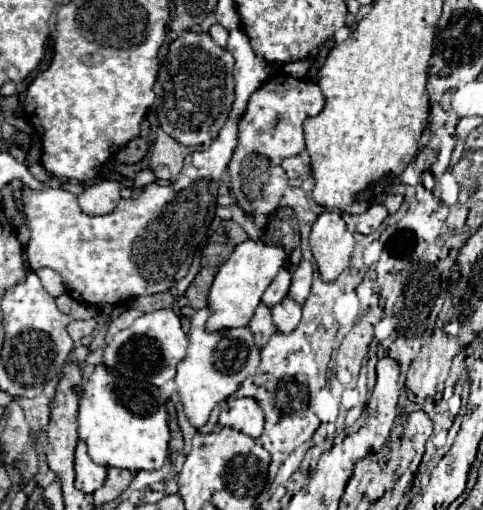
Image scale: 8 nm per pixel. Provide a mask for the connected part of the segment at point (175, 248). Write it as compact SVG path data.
M233 29L229 35L227 51L233 53L235 57L235 103L233 111L229 115L229 121L213 141L213 145L207 151L195 151L185 157L183 171L177 177L175 183L169 187L159 187L157 183L147 185L139 197L131 199L121 199L117 209L107 215L87 215L81 211L77 197L65 189L53 189L47 187L43 191L33 191L33 189L23 189L21 193L21 203L23 203L23 213L27 217L27 225L31 229L31 239L25 249L27 263L33 271L49 267L57 271L63 279L63 285L67 293L85 305L121 305L131 301L133 297L139 295L153 295L161 291L169 291L179 279L183 279L191 267L193 255L195 255L195 243L193 235L197 225L205 223L205 211L209 213L209 207L215 205L217 199L217 189L219 181L227 169L227 163L231 159L231 153L237 145L237 119L239 115L247 109L247 101L253 91L257 91L273 73L267 61L257 57L249 45L249 37L241 33L241 29Z

